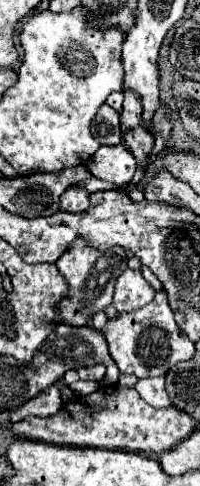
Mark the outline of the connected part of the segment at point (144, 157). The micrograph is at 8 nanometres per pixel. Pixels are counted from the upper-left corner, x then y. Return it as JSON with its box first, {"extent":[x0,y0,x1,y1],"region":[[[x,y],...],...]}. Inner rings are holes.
{"extent":[121,125,155,168],"region":[[[122,125],[121,129],[124,130],[124,144],[130,148],[130,152],[134,152],[134,158],[138,160],[138,164],[142,162],[144,168],[148,168],[148,156],[152,154],[152,148],[154,148],[155,139],[148,130],[142,126],[132,129],[132,131],[126,131]]]}

